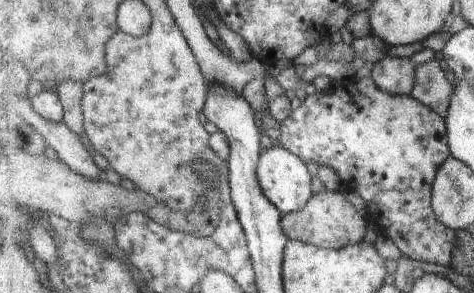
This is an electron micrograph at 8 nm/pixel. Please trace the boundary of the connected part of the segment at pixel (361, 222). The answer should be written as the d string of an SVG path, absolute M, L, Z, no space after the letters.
M327 189L315 193L309 205L303 211L284 214L283 223L291 240L301 240L311 245L331 249L363 243L367 231L371 228L367 217L363 217L343 193Z

